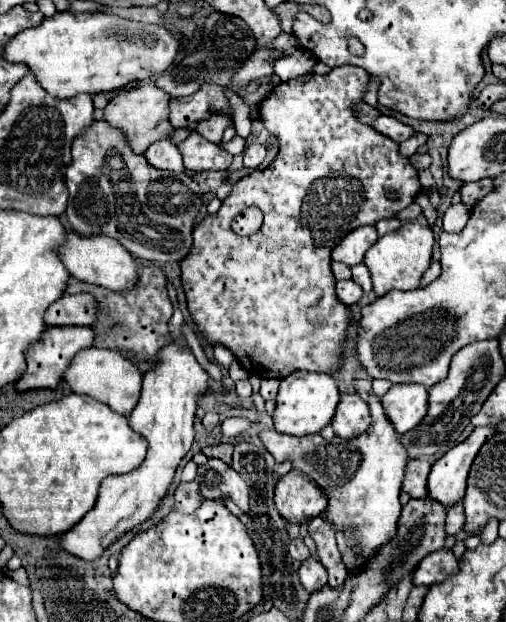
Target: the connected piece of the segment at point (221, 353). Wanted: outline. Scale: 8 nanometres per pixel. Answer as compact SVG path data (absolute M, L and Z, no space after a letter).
M222 346L214 348L214 358L222 368L230 368L230 364L234 362L234 354L228 348L222 348Z

